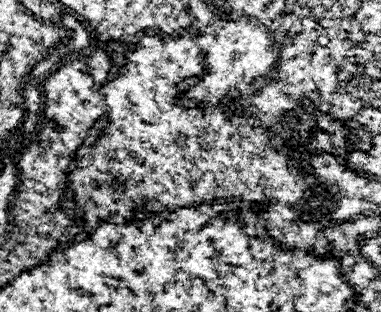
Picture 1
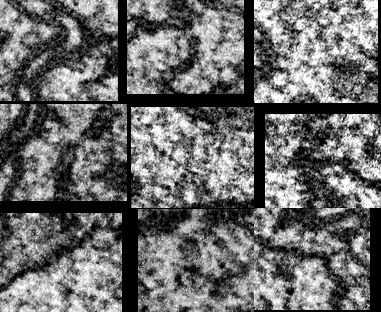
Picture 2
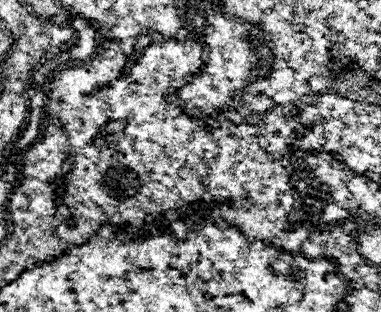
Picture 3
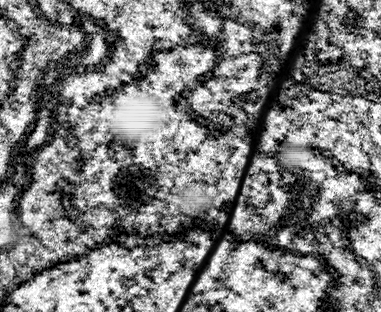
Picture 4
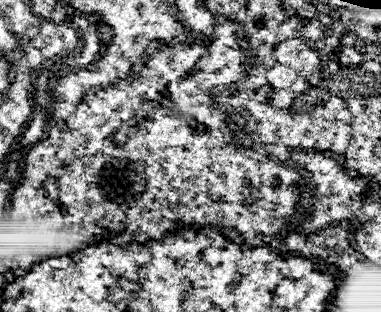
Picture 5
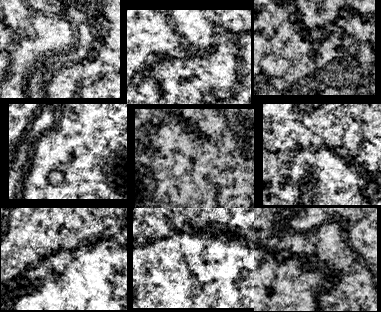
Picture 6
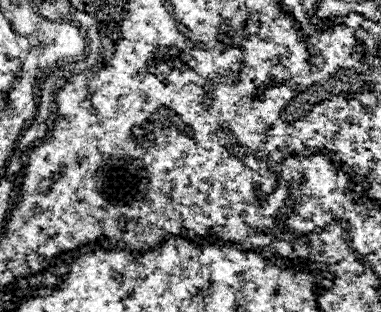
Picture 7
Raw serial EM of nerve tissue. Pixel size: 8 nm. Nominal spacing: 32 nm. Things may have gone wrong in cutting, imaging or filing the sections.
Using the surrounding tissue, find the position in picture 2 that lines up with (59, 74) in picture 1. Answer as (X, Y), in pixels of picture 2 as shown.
(49, 71)

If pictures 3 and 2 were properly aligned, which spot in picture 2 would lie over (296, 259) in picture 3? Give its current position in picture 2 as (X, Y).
(285, 257)

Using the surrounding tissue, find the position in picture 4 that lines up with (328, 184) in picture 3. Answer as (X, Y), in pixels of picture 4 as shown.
(319, 181)

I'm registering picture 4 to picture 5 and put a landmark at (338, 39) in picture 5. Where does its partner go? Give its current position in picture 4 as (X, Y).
(320, 33)

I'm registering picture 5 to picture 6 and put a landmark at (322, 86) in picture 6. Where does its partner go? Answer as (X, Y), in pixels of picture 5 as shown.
(328, 95)

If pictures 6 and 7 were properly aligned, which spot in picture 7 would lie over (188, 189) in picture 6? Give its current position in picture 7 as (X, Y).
(180, 184)

